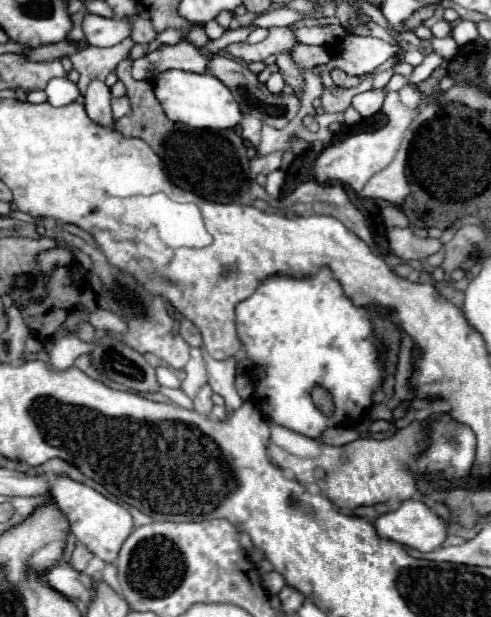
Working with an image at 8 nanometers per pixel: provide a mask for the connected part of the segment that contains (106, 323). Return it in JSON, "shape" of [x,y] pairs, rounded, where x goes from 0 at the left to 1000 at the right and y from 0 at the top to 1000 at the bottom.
{"shape":[[[196,496],[196,502],[179,502],[179,522],[196,532],[196,535],[212,535],[212,538],[240,538],[248,541],[257,535],[257,525],[224,502],[212,502],[204,496]]]}

